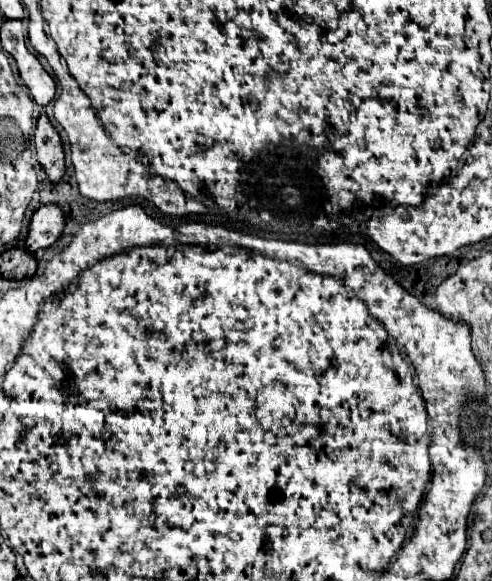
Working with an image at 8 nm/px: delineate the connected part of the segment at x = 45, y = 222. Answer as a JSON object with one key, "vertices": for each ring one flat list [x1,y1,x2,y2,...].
{"vertices":[[46,204,40,210,34,212,30,226,28,226,28,238,24,242,26,250,36,254,40,248,52,246,64,228,64,216,62,208,56,204]]}

